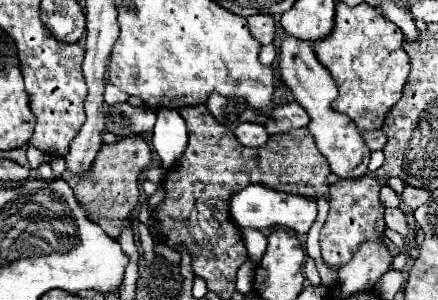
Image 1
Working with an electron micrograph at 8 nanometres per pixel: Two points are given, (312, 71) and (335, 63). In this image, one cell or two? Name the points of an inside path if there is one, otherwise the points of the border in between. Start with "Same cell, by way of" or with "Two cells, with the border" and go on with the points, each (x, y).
Two cells, with the border (313, 42), (313, 50), (318, 61), (332, 74), (332, 79), (334, 79), (338, 86), (338, 96), (332, 103), (332, 109), (349, 117)

